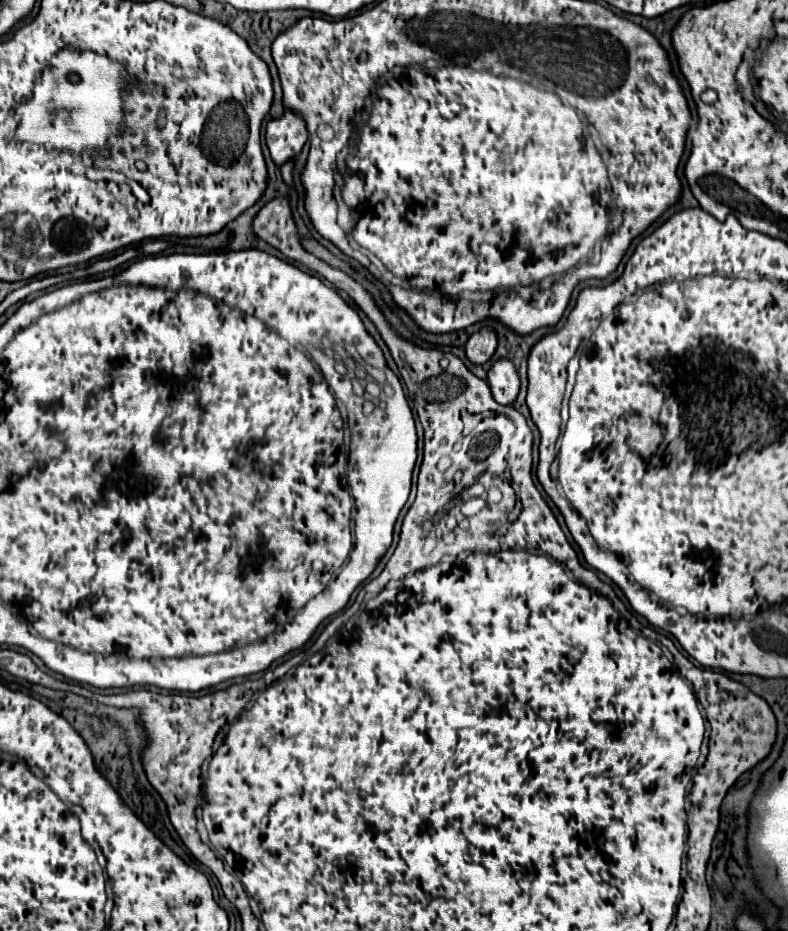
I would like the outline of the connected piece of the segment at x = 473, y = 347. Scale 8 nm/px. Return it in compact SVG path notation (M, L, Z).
M482 327L474 335L470 335L470 339L468 339L466 347L464 347L466 349L466 357L472 363L482 365L482 363L486 363L494 355L496 345L498 345L496 331L492 327Z

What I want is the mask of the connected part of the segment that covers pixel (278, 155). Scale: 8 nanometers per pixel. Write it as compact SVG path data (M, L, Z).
M286 109L282 117L270 119L266 125L266 145L274 163L282 165L288 159L296 157L308 141L308 135L310 133L304 125L304 119L290 109Z

